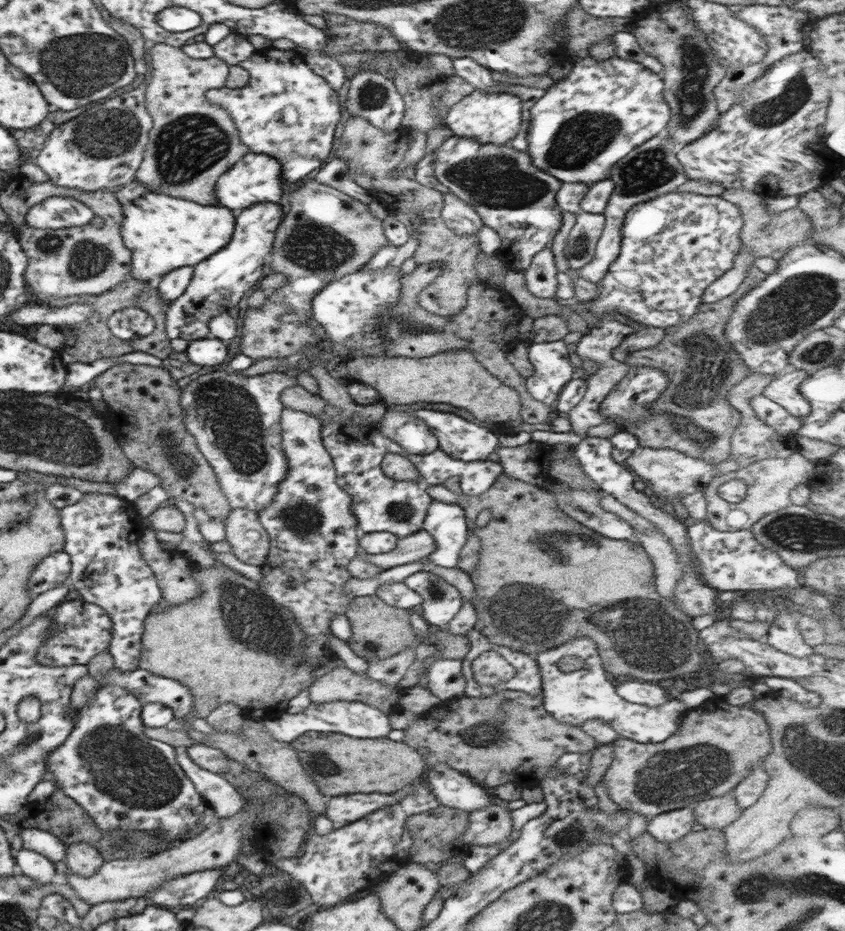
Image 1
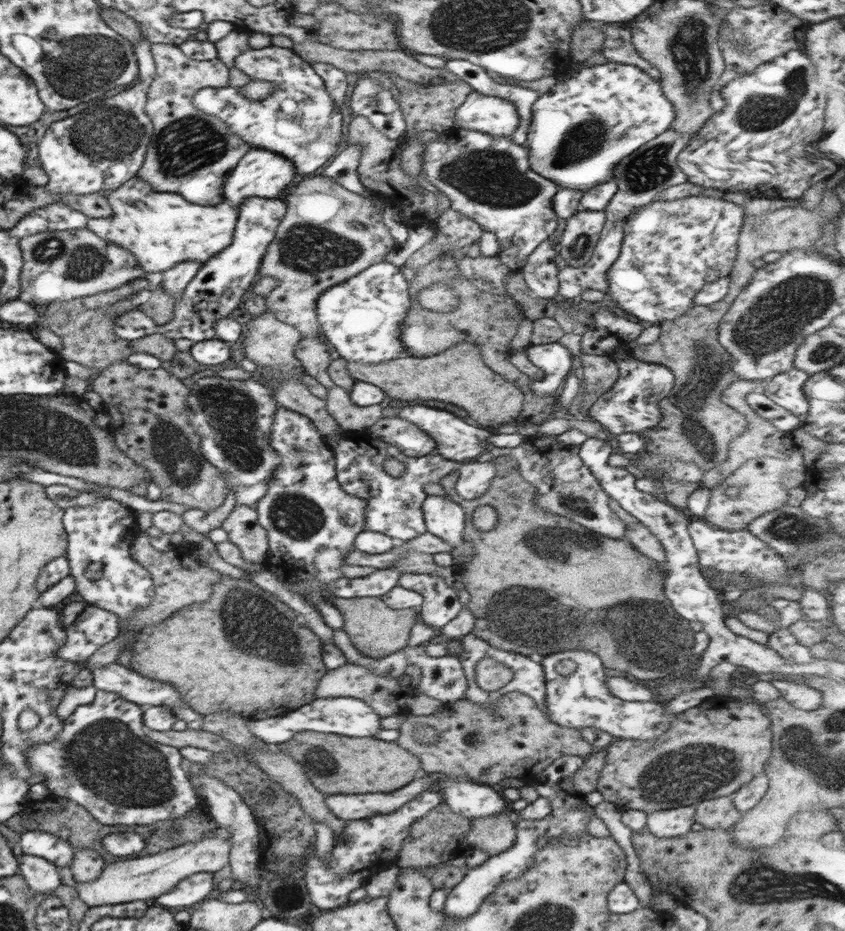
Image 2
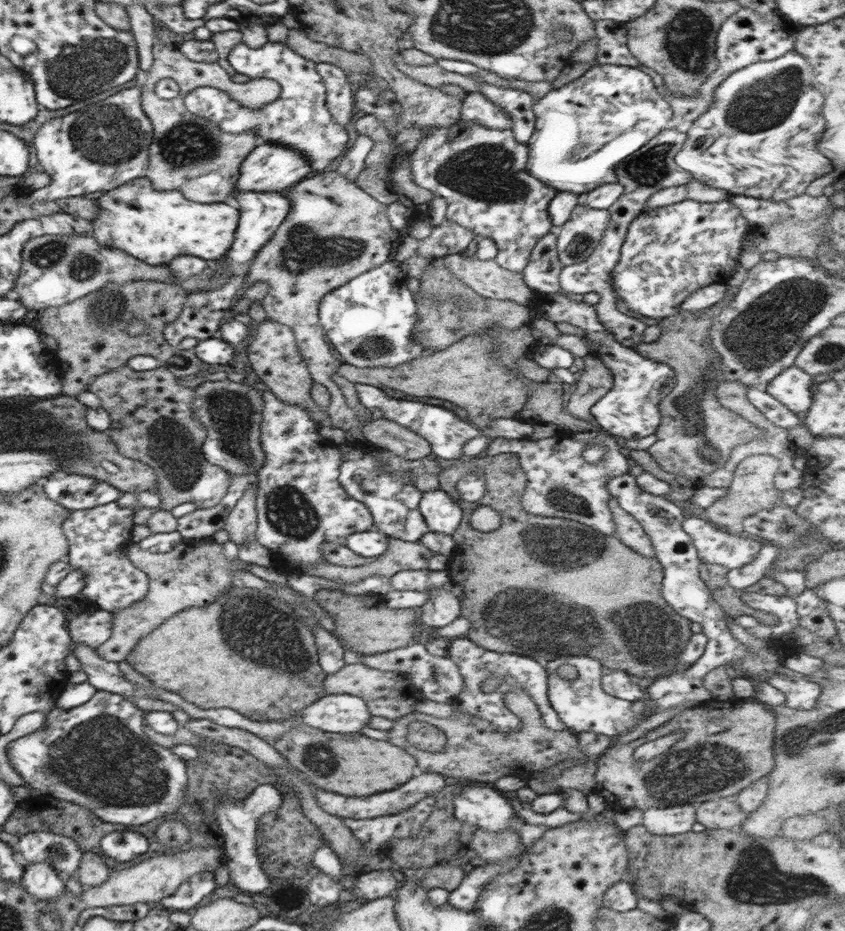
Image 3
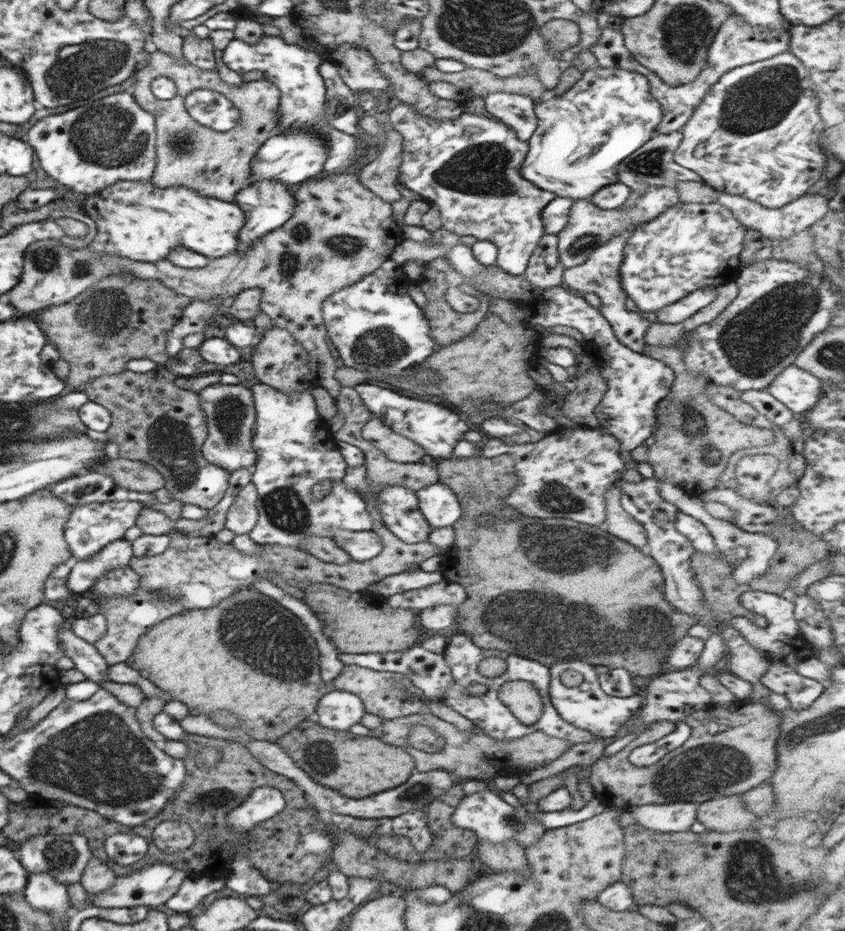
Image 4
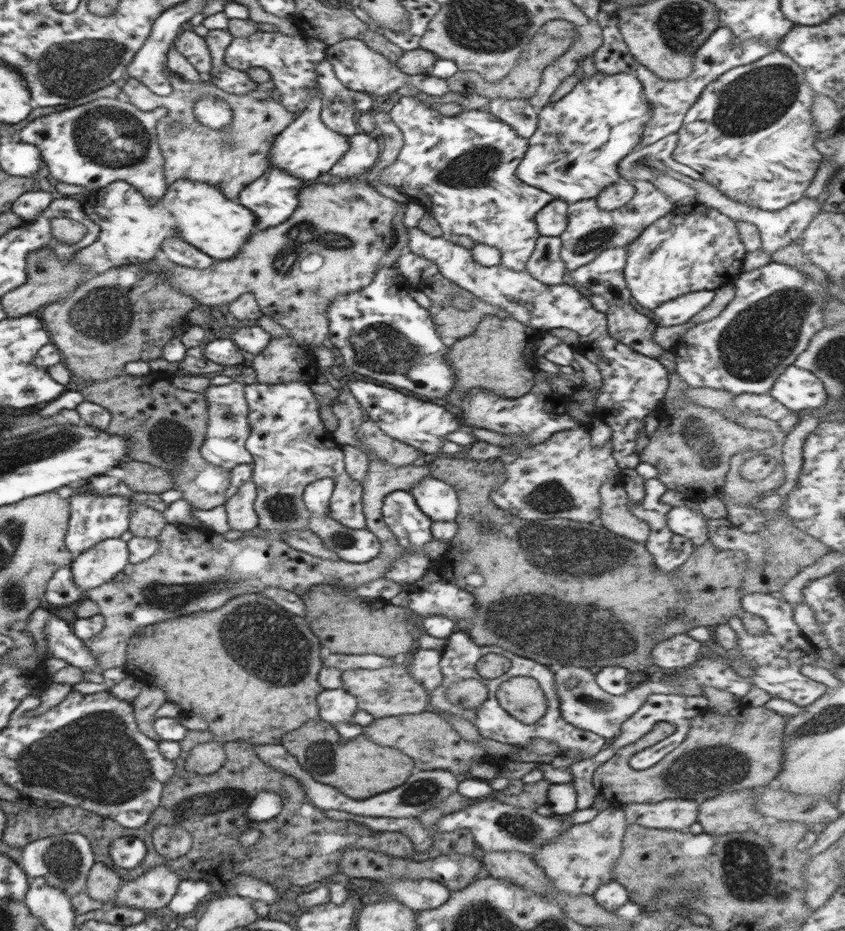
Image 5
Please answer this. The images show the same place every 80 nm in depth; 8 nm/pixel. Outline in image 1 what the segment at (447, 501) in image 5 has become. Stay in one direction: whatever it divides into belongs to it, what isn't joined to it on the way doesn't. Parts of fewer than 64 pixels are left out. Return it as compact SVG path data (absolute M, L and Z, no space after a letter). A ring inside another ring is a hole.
M438 500L430 503L422 529L433 537L436 549L427 558L438 567L453 568L468 531L463 510L456 504L443 504Z

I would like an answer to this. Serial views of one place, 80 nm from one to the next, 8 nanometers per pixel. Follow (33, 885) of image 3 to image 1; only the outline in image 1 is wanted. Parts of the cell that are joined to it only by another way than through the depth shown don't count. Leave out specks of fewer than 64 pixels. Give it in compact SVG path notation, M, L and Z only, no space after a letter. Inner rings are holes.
M23 848L13 852L13 856L13 861L21 870L22 876L27 876L41 885L58 880L54 871L54 864L45 856Z

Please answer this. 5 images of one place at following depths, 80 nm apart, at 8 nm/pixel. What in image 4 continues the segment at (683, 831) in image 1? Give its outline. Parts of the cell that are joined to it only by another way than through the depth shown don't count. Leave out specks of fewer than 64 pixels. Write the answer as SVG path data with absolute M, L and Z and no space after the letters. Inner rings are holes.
M669 803L635 805L628 810L638 823L646 829L660 833L686 831L696 821L698 803Z

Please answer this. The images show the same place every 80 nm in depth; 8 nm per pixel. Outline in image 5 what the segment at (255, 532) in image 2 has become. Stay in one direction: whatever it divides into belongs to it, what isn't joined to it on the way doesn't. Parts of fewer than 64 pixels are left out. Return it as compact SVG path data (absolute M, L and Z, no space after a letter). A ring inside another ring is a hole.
M251 481L239 486L224 504L227 525L231 529L243 532L258 526L258 517L255 515L254 498L256 486Z

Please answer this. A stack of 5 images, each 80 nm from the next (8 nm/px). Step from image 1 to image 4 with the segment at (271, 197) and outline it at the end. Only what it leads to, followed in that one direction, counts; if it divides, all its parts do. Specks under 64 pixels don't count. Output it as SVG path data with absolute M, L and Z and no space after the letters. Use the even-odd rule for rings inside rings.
M291 129L274 132L259 147L249 165L249 183L263 179L273 179L285 183L297 184L323 174L323 165L328 155L326 140L317 133L308 133L303 129Z

